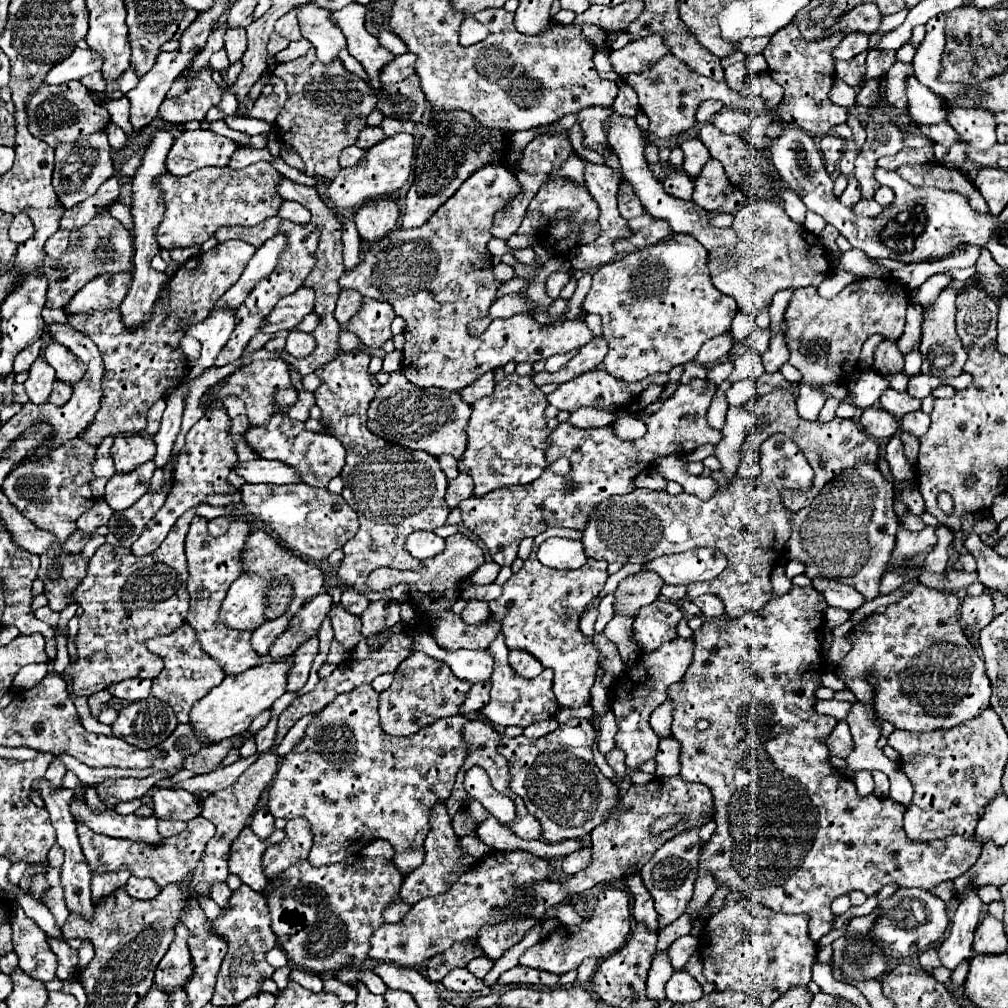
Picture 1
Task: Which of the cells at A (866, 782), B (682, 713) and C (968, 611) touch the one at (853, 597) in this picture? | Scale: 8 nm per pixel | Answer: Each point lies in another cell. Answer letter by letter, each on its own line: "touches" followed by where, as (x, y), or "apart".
A: apart
B: touches (822, 594)
C: apart

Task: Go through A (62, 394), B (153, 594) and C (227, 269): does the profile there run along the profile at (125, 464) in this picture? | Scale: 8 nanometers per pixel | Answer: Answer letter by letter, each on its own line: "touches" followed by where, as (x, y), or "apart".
A: apart
B: apart
C: touches (128, 434)

